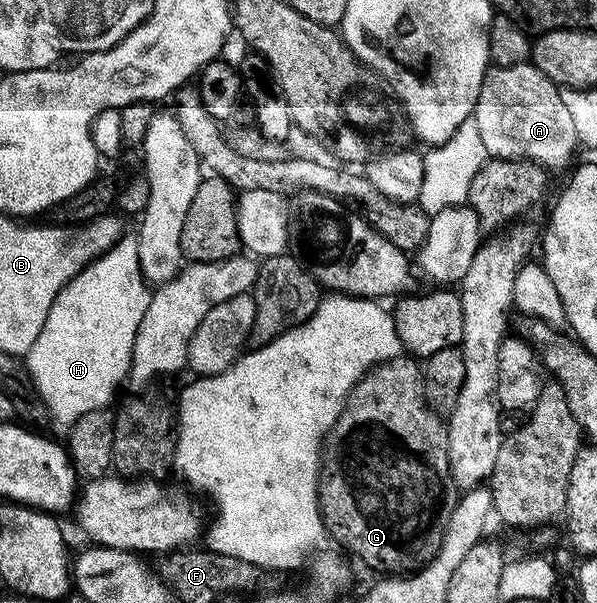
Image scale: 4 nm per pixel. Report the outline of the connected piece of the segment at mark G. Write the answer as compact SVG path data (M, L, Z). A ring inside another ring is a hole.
M398 358L379 364L365 373L364 378L353 388L353 393L345 401L345 408L335 422L333 431L329 433L323 449L323 467L317 486L317 497L321 507L321 518L325 521L328 535L330 537L333 535L350 557L358 556L367 567L378 568L381 574L408 574L436 558L445 532L449 528L451 514L457 505L459 489L453 480L453 473L449 470L449 429L442 413L438 412L425 396L423 372L416 359Z

